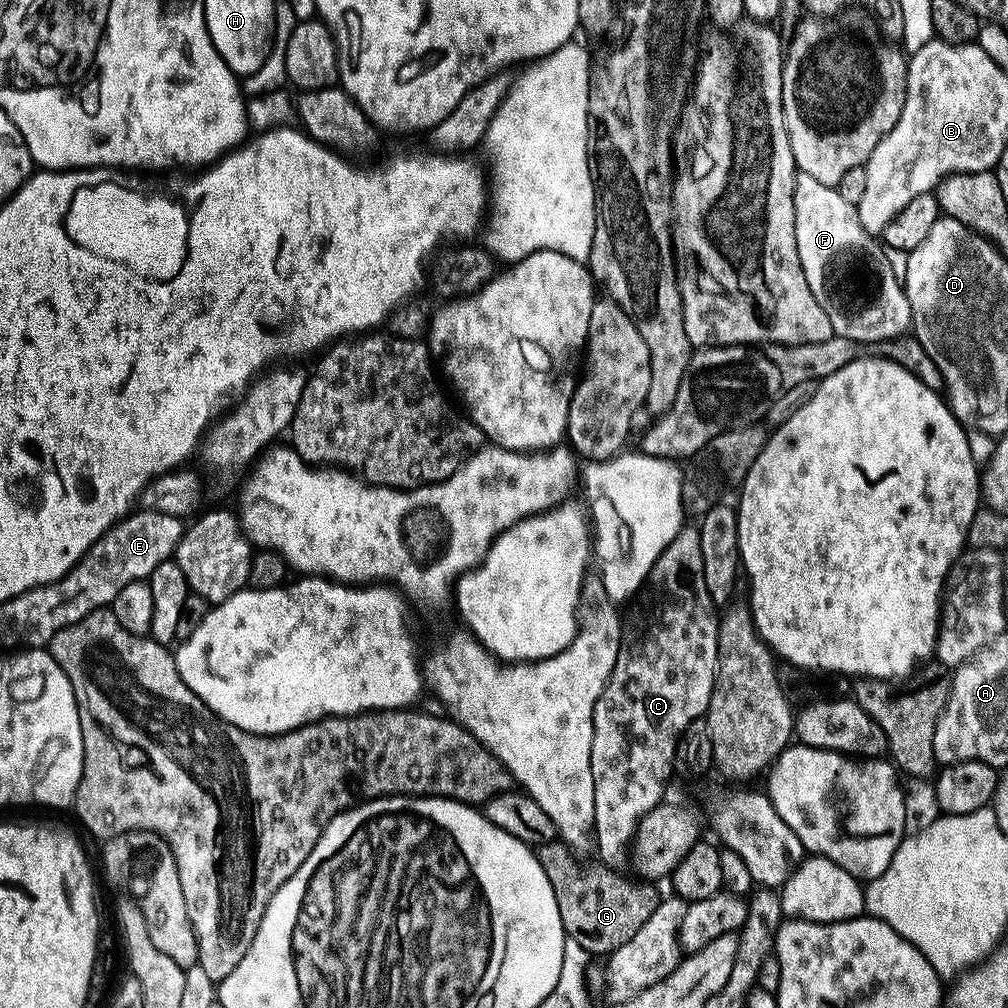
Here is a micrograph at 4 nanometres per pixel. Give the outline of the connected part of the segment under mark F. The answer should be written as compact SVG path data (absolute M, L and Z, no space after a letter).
M804 172L804 180L796 180L796 185L794 186L794 238L798 242L798 258L802 262L802 274L806 274L806 283L810 286L810 294L814 294L814 298L818 298L818 306L822 306L822 310L826 310L826 318L830 318L830 326L833 333L837 336L856 340L861 346L876 343L879 345L881 342L888 342L893 338L903 337L912 327L910 302L904 293L904 286L897 269L895 272L892 269L891 262L888 261L889 253L878 242L878 245L876 245L875 240L877 239L871 233L865 231L862 224L858 222L856 206L850 202L846 202L846 198L842 198L839 187L818 182L818 178L808 180L809 177L810 174Z

